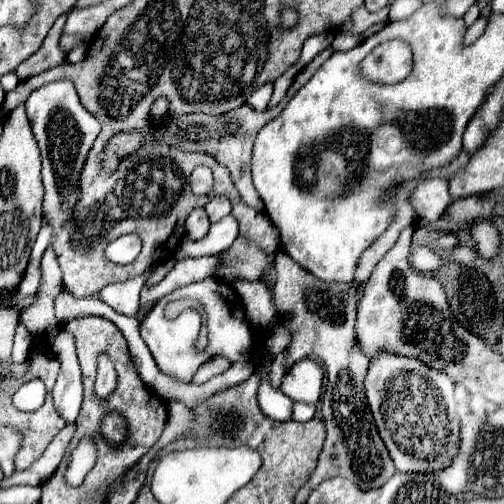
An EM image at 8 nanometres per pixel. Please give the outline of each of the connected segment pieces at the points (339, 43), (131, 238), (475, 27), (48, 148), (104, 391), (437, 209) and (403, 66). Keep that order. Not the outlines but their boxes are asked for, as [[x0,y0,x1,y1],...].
[[332,34,360,50],[106,234,142,264],[464,18,488,44],[26,82,100,230],[94,354,116,398],[410,178,452,222],[370,40,414,82]]

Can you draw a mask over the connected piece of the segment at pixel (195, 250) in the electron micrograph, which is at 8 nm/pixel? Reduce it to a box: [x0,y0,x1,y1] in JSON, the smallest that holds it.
[176,214,238,260]

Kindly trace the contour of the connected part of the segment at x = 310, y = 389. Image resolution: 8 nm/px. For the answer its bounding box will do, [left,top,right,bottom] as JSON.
[280,360,322,404]

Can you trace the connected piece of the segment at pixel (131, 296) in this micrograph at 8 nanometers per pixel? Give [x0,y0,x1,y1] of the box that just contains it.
[100,266,154,314]

